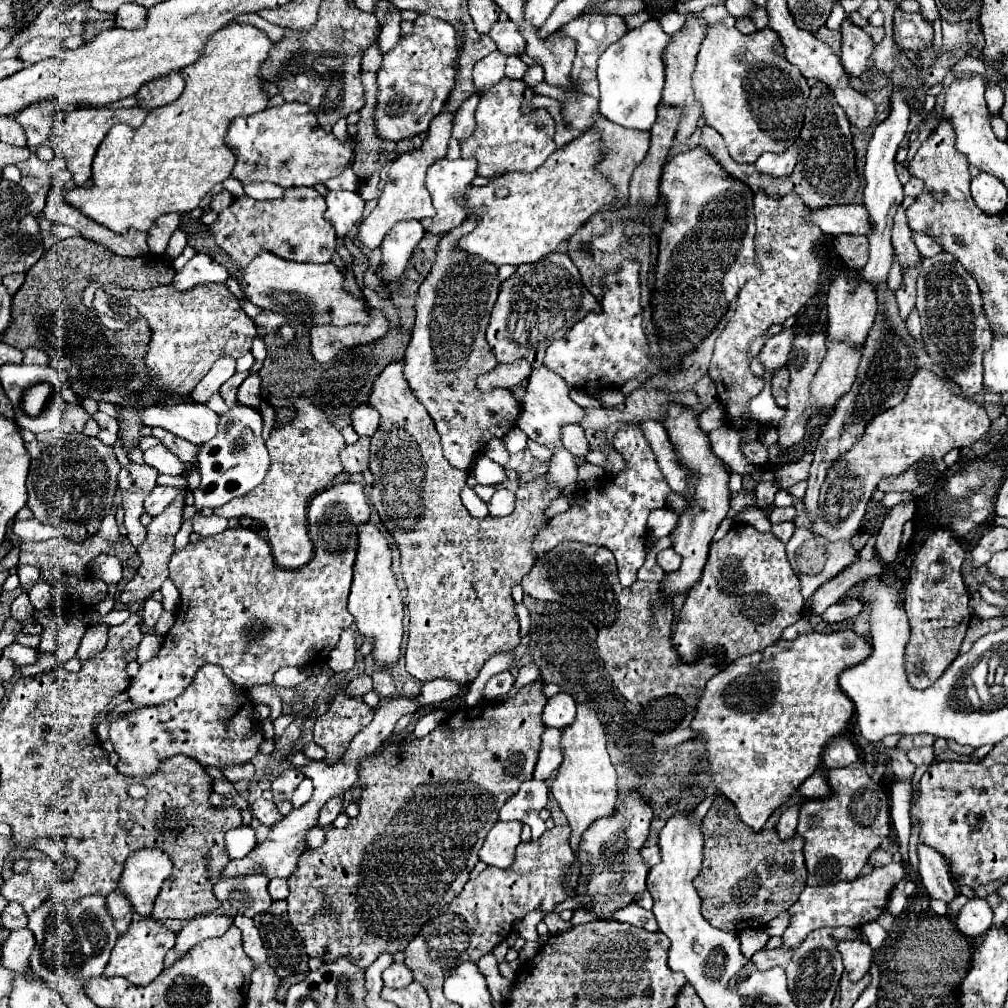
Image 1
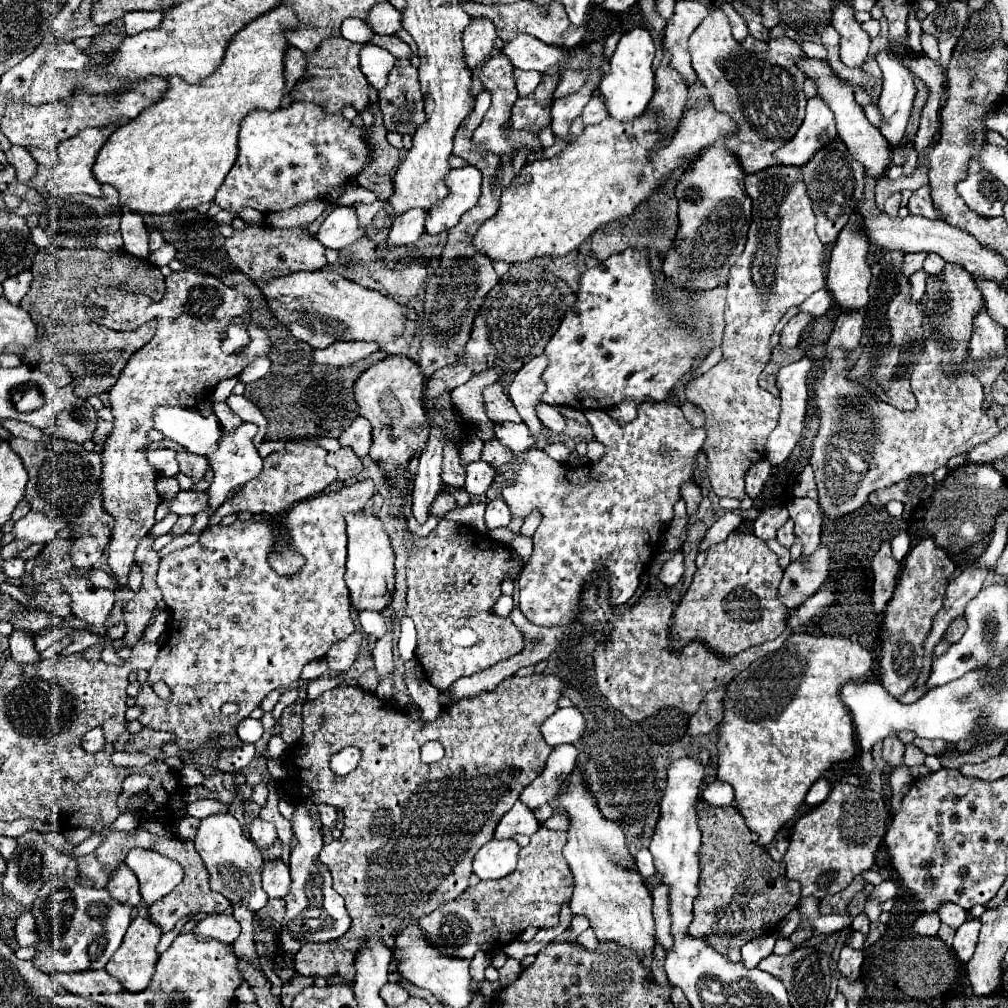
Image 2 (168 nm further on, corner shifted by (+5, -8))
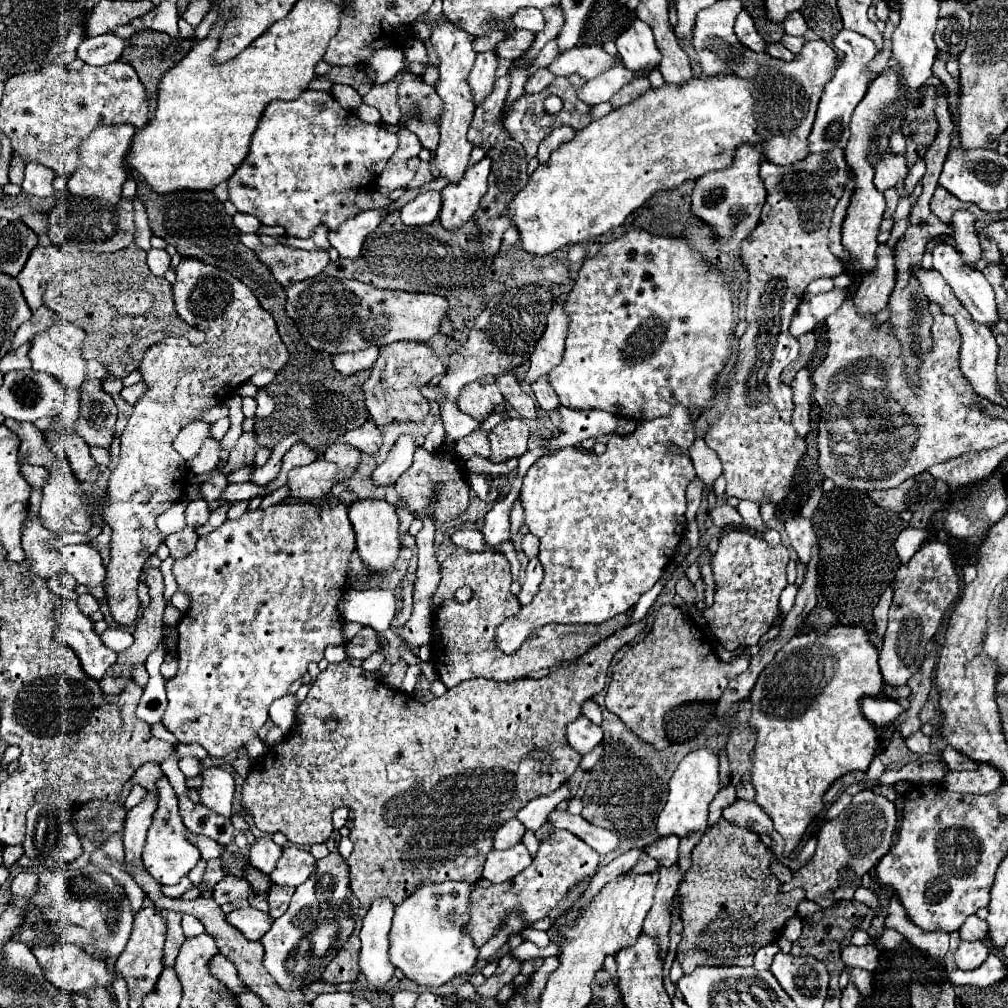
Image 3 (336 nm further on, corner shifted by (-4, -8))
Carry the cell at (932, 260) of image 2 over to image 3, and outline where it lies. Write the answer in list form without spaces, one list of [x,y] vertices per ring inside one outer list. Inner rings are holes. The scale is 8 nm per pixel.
[[[943,243],[943,247],[937,247],[933,251],[933,269],[943,275],[955,297],[979,325],[991,327],[999,323],[993,287],[987,283],[981,271],[963,267],[963,261],[951,243]]]

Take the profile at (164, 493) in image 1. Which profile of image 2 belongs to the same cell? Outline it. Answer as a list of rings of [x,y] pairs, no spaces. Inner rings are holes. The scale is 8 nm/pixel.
[[[180,491],[174,497],[172,513],[176,515],[196,515],[206,507],[206,491]]]

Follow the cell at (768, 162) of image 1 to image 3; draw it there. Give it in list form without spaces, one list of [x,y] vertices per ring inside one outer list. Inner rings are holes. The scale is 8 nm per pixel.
[[[841,29],[837,33],[837,37],[833,39],[833,45],[845,53],[841,65],[837,67],[835,75],[831,77],[831,81],[827,81],[825,91],[821,95],[819,107],[817,107],[817,115],[815,115],[815,123],[811,129],[811,135],[807,139],[807,149],[809,153],[823,153],[823,151],[831,151],[831,149],[845,149],[847,141],[849,141],[849,119],[851,119],[851,111],[857,107],[857,103],[863,99],[869,79],[865,75],[865,67],[871,63],[871,59],[877,55],[875,45],[871,43],[871,39],[853,33],[849,29]]]

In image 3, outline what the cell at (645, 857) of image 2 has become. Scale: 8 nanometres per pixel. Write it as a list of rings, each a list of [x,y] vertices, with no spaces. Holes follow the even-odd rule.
[[[671,835],[671,837],[661,837],[655,843],[647,845],[645,853],[653,857],[661,867],[671,867],[677,861],[677,847],[679,847],[679,839]]]

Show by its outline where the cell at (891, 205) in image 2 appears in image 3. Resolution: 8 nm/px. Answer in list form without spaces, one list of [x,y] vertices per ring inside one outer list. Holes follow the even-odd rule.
[[[919,159],[915,165],[913,165],[913,169],[909,171],[909,175],[907,175],[907,179],[905,179],[905,191],[911,195],[913,193],[913,189],[915,189],[915,185],[921,181],[921,177],[923,177],[923,173],[925,173],[925,167],[923,167],[923,159]]]

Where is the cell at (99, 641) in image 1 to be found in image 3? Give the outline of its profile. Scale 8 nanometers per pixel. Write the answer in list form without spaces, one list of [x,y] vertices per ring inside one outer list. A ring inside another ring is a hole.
[[[87,543],[61,547],[60,553],[64,562],[63,571],[71,575],[79,585],[85,585],[97,601],[103,601],[107,573],[99,553]]]

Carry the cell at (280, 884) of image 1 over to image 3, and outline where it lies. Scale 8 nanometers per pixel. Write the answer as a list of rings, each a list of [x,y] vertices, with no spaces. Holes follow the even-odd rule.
[[[291,845],[283,849],[283,855],[269,877],[275,885],[297,887],[299,883],[305,883],[313,871],[315,871],[313,855],[307,849]]]

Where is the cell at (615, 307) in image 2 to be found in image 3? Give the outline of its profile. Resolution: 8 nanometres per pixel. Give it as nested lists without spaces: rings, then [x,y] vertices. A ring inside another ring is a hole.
[[[635,229],[623,237],[607,243],[595,257],[585,259],[565,305],[567,305],[565,313],[569,315],[569,329],[567,329],[567,339],[565,339],[563,363],[559,367],[555,367],[555,371],[549,375],[549,385],[559,395],[559,401],[563,407],[601,409],[601,411],[609,411],[617,417],[627,417],[627,419],[635,419],[635,421],[647,421],[647,419],[669,415],[671,403],[683,403],[689,409],[707,409],[709,407],[709,401],[713,397],[715,377],[719,375],[719,371],[723,369],[723,365],[731,353],[731,339],[733,339],[733,329],[735,329],[733,293],[729,291],[725,277],[717,271],[711,271],[703,263],[703,257],[699,253],[691,251],[691,247],[685,243],[685,239],[657,237],[647,231]]]

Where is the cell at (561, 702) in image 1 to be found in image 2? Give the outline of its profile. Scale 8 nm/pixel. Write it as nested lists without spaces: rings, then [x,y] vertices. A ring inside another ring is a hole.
[[[576,707],[558,709],[542,725],[542,735],[546,743],[552,747],[564,743],[576,743],[582,739],[584,733],[586,733],[586,721]]]

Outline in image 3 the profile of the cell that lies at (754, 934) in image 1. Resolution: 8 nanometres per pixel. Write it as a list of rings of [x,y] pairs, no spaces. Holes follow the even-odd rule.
[[[771,943],[769,947],[761,947],[761,949],[755,953],[755,963],[753,963],[755,969],[757,969],[757,971],[761,971],[761,969],[769,969],[769,965],[771,965],[775,953],[779,953],[777,943]]]

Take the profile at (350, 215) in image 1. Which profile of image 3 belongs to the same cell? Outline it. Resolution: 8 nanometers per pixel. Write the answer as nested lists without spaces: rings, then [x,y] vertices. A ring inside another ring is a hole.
[[[433,179],[418,189],[407,189],[397,201],[393,201],[387,209],[369,209],[361,211],[355,217],[343,221],[335,231],[329,231],[329,243],[339,251],[339,257],[355,259],[365,243],[365,239],[381,225],[381,221],[391,213],[401,209],[405,203],[413,200],[419,193],[434,190],[441,191],[448,185],[447,179]]]

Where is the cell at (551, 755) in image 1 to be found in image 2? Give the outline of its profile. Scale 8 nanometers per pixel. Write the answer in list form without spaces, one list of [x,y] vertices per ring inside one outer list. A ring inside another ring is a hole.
[[[558,745],[554,747],[546,769],[542,771],[542,775],[530,783],[522,795],[520,801],[526,803],[526,807],[530,807],[532,811],[536,811],[540,805],[554,801],[562,787],[566,785],[570,773],[576,769],[578,763],[578,749],[574,745]]]

